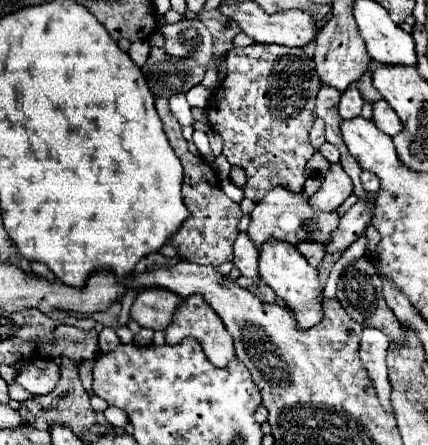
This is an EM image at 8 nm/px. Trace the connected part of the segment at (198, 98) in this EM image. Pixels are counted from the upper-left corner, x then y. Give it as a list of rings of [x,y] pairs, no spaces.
[[[203,84],[193,86],[193,88],[187,92],[187,102],[189,102],[189,106],[205,108],[205,106],[207,106],[207,102],[209,102],[209,98],[211,98],[211,90],[209,90],[209,88],[205,88]]]

